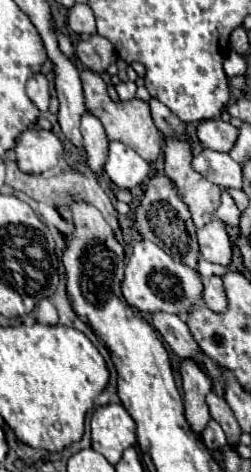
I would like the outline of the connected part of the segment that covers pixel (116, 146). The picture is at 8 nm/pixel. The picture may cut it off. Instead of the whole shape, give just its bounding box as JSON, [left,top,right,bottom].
[104,141,150,189]

